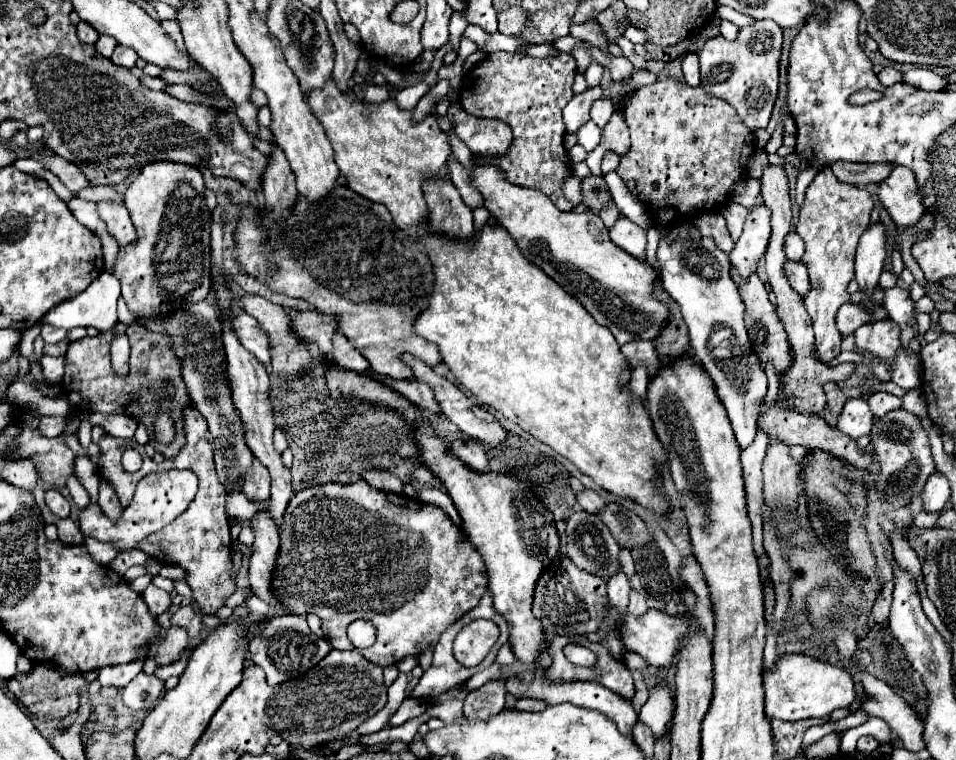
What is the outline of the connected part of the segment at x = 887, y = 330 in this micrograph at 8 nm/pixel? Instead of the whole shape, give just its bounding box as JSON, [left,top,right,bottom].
[855,319,899,363]

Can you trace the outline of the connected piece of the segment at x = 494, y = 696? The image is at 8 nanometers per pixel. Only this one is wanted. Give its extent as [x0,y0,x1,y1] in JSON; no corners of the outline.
[463,681,505,719]

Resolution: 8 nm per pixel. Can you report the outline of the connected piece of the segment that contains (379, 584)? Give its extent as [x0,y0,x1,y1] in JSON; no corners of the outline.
[273,479,487,667]

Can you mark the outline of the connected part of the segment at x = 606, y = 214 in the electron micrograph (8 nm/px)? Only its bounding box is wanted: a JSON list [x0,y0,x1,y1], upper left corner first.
[599,203,619,229]

